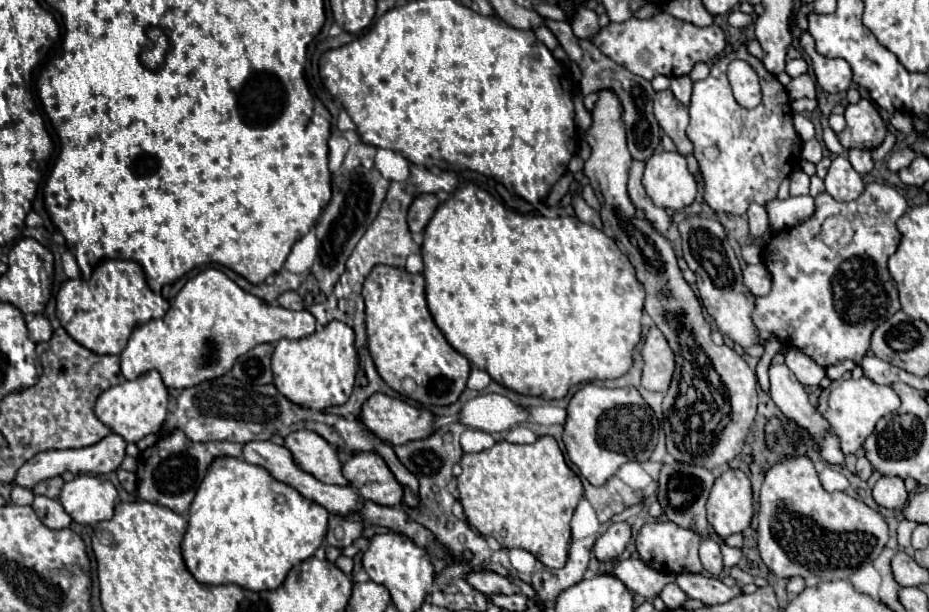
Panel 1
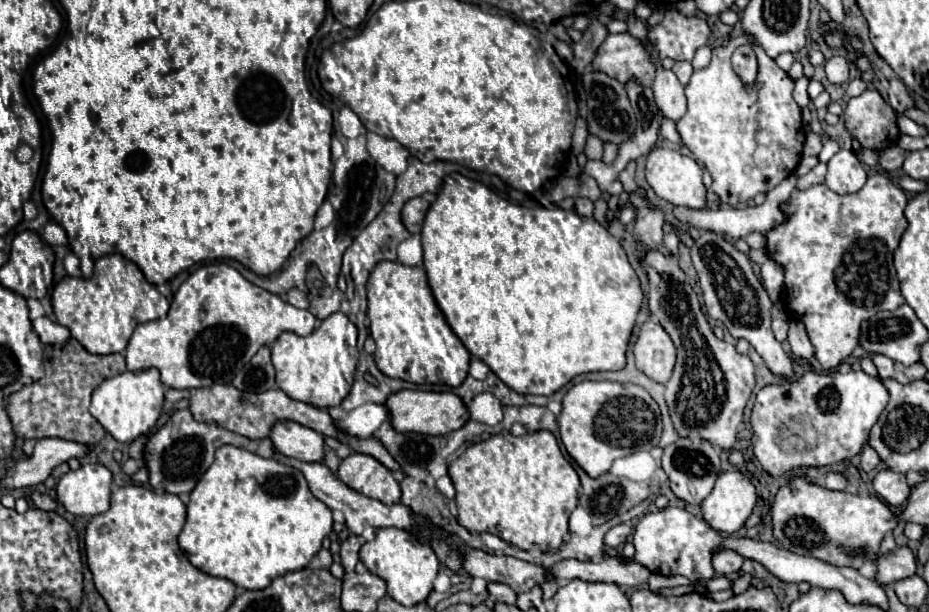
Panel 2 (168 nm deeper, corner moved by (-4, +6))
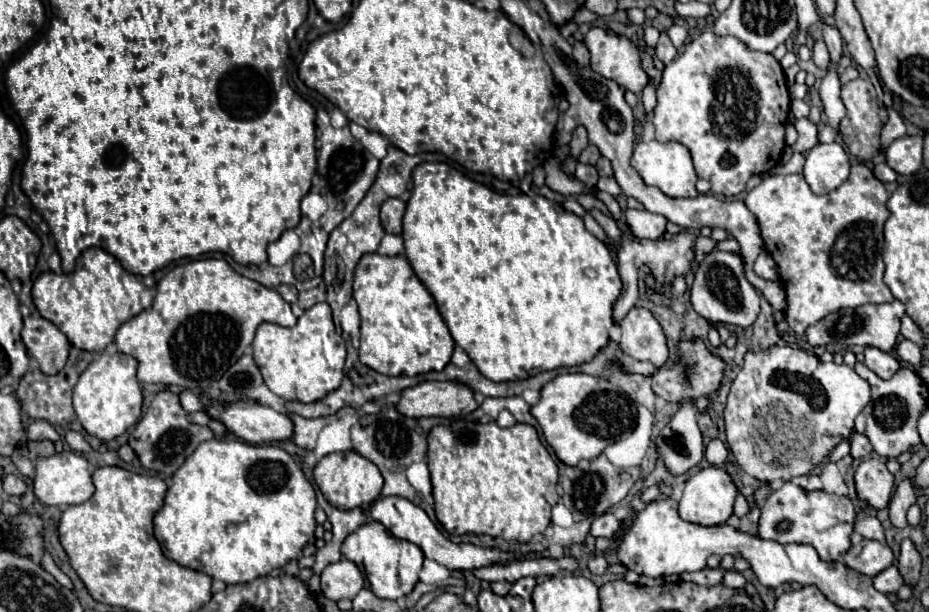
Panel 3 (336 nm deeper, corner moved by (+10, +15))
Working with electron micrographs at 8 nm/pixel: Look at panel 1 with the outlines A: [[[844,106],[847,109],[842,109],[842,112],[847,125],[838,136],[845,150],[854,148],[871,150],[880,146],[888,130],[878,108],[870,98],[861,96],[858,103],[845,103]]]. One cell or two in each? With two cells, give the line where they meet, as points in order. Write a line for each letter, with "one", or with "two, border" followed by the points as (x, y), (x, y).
A: one

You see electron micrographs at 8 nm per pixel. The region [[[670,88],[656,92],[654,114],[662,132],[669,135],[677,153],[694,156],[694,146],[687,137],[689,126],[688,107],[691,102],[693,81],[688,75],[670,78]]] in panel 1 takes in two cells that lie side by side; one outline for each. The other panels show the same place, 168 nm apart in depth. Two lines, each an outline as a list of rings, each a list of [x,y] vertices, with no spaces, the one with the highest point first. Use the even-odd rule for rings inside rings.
[[[688,75],[670,78],[670,89],[673,91],[676,99],[680,101],[685,108],[689,107],[692,96],[693,81]]]
[[[670,88],[656,92],[654,114],[662,132],[669,135],[675,143],[677,153],[684,156],[694,156],[694,146],[686,132],[690,121],[688,108],[685,108],[676,99]]]

